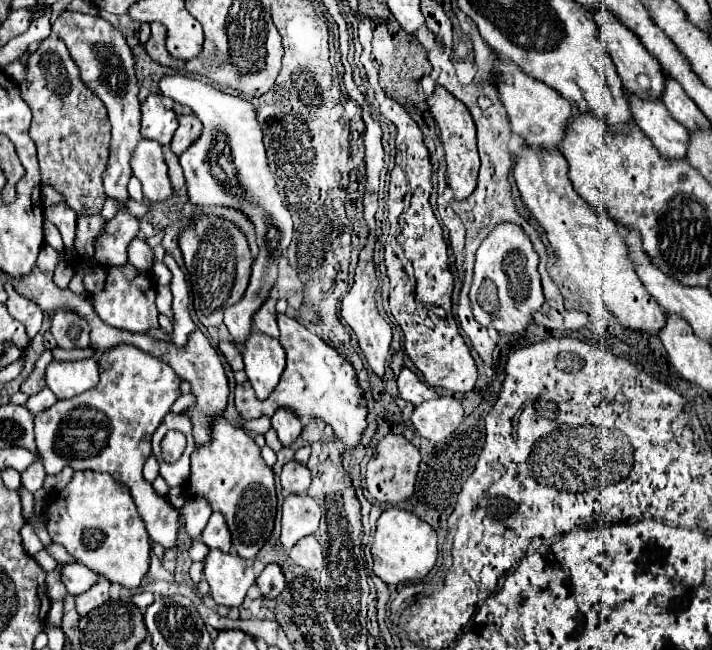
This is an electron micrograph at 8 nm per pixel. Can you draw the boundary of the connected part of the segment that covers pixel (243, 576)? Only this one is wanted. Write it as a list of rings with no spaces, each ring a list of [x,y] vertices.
[[[210,550],[204,558],[204,578],[210,584],[210,594],[216,604],[240,606],[248,588],[254,584],[254,570],[238,556]]]

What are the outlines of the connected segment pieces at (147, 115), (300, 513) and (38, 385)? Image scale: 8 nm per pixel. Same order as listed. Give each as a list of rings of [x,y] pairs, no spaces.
[[[152,94],[142,104],[142,138],[158,140],[160,144],[170,144],[174,130],[178,128],[176,114],[162,106],[160,96]]]
[[[290,494],[282,504],[280,542],[290,550],[300,538],[314,534],[320,522],[320,506],[308,494]]]
[[[46,350],[40,358],[38,358],[38,362],[34,364],[34,370],[30,372],[30,376],[26,378],[26,382],[22,384],[22,392],[24,394],[28,394],[28,396],[34,396],[36,392],[40,392],[42,390],[42,386],[44,386],[44,372],[46,372],[46,366],[52,362],[52,354],[50,354],[50,350]]]

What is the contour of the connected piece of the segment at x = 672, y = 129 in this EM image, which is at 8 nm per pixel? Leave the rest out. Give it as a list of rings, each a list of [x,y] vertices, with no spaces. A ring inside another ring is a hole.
[[[628,96],[632,118],[638,128],[654,142],[660,156],[666,160],[684,160],[688,152],[688,130],[672,120],[664,102],[640,100],[638,96]]]

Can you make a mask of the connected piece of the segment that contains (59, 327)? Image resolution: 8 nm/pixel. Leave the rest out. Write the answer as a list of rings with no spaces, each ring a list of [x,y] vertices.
[[[56,310],[52,320],[52,336],[58,348],[72,350],[72,348],[88,348],[90,346],[90,328],[84,318],[74,312]]]

